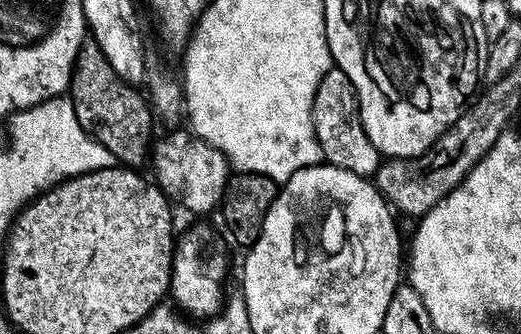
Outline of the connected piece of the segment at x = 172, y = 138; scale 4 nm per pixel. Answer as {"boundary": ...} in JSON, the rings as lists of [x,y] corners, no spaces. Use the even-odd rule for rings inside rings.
{"boundary":[[[174,131],[163,139],[155,138],[152,143],[152,163],[154,159],[153,182],[163,191],[171,204],[183,207],[186,211],[202,217],[205,211],[210,211],[219,206],[222,201],[222,191],[226,188],[228,178],[228,160],[221,151],[217,151],[212,145],[208,145],[200,136],[186,131]]]}

